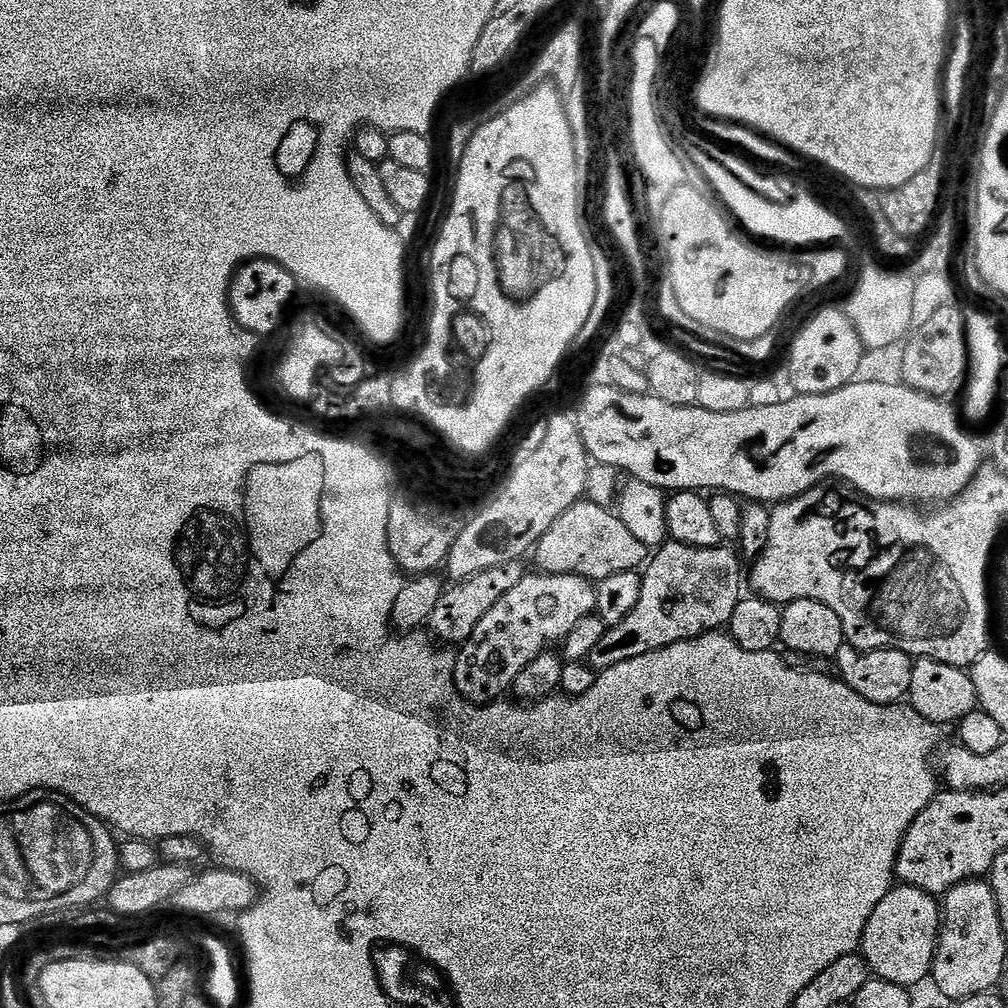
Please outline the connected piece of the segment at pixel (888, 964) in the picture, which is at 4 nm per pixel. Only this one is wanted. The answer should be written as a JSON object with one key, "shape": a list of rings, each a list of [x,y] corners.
{"shape":[[[908,884],[893,886],[874,906],[870,922],[866,922],[860,952],[868,963],[868,971],[875,979],[894,982],[903,988],[912,989],[918,982],[929,979],[932,974],[932,959],[936,953],[936,939],[940,937],[941,905],[931,896]]]}

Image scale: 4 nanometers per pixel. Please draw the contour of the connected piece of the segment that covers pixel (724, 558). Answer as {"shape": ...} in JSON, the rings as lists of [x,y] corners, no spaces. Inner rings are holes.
{"shape":[[[665,543],[643,569],[642,595],[638,597],[638,606],[634,606],[634,614],[630,614],[626,622],[618,622],[618,626],[605,631],[602,642],[590,650],[587,663],[596,670],[618,666],[618,662],[642,658],[642,654],[705,636],[707,632],[715,632],[728,625],[742,599],[742,560],[735,551],[722,551],[700,551],[690,545]]]}

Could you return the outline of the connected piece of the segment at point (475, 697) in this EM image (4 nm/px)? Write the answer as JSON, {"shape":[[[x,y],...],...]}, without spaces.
{"shape":[[[541,572],[526,574],[522,582],[518,582],[513,590],[502,598],[478,622],[474,628],[474,633],[467,642],[461,645],[456,656],[455,664],[455,686],[456,691],[464,700],[471,704],[482,706],[499,701],[511,689],[518,674],[522,672],[535,658],[541,656],[545,651],[549,651],[563,643],[570,631],[578,626],[582,618],[593,615],[596,611],[597,596],[595,585],[578,575],[546,575]]]}

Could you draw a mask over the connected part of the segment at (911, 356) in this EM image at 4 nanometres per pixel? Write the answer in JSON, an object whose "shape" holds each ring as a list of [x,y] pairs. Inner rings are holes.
{"shape":[[[948,304],[935,311],[931,319],[928,319],[921,329],[913,331],[907,337],[903,348],[904,353],[898,356],[898,361],[901,364],[903,383],[908,387],[922,393],[923,396],[937,398],[952,398],[955,392],[957,395],[963,389],[968,374],[968,343],[964,333],[964,312],[961,309],[958,310],[956,306]]]}

